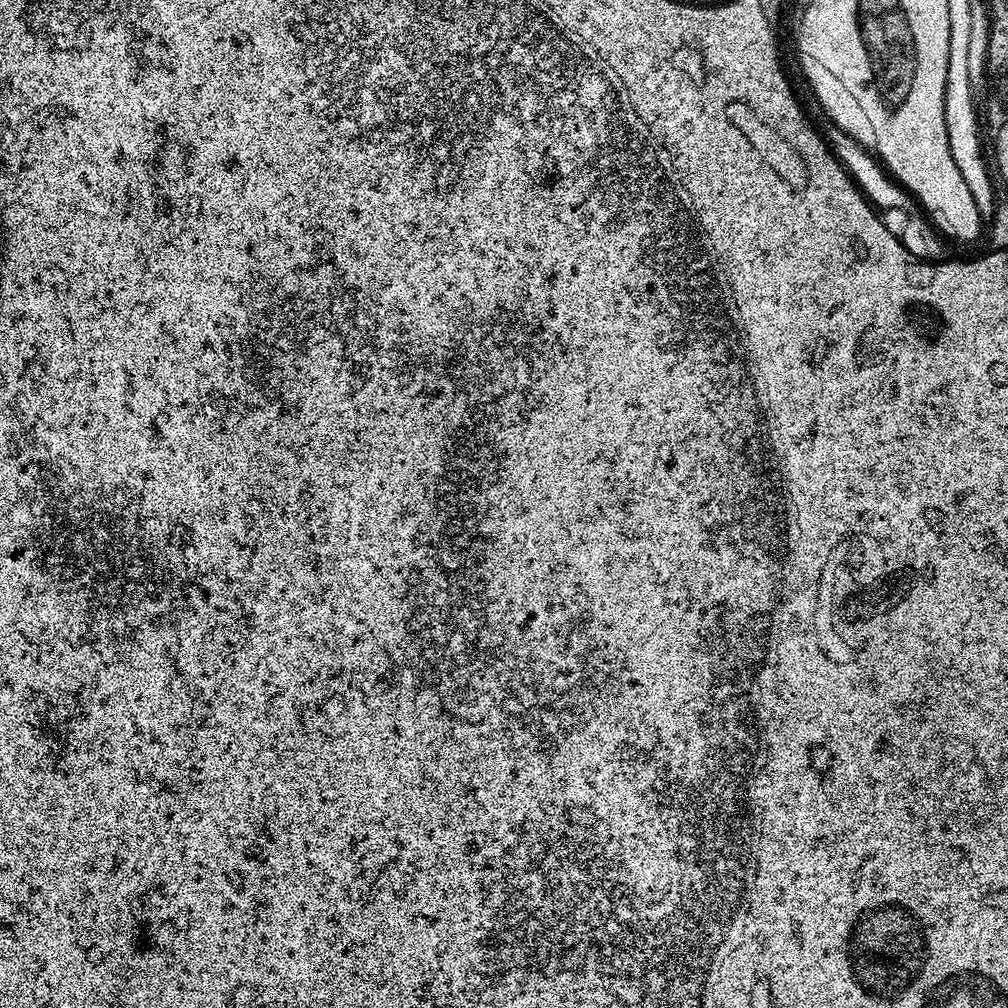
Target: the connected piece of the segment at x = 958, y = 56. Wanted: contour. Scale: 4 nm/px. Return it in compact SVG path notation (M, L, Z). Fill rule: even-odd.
M954 14L954 34L950 36L954 36L954 42L950 42L950 58L944 91L944 117L946 118L946 134L950 142L950 154L954 154L954 166L958 166L958 174L962 174L974 198L974 206L978 206L981 221L988 222L991 221L994 214L997 189L994 187L989 165L988 168L984 165L984 152L980 149L980 132L976 129L978 104L972 98L972 87L970 86L970 42L966 42L966 38L958 38L958 14Z

